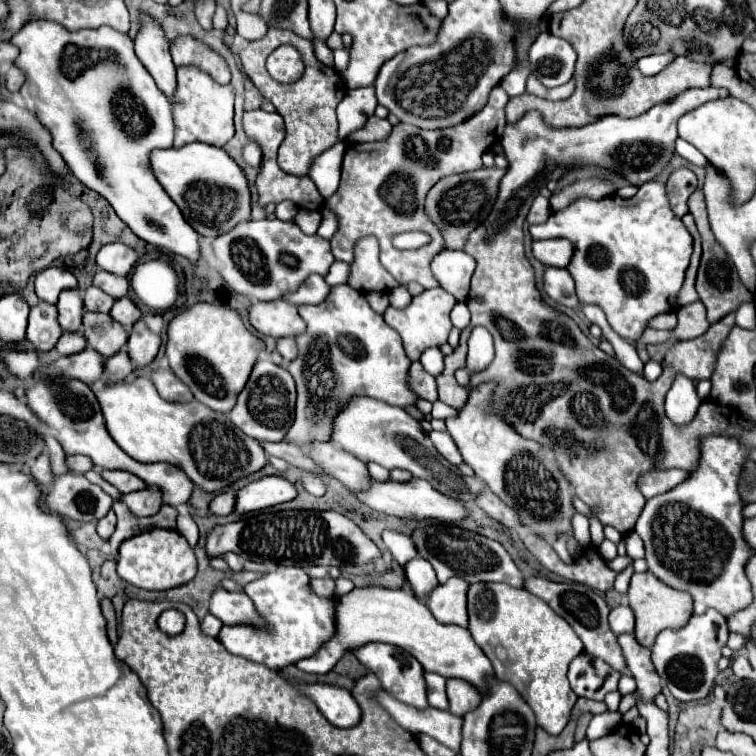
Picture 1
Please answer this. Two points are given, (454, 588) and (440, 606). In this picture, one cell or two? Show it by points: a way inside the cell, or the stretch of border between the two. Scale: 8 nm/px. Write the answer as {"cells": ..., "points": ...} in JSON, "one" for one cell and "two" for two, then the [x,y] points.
{"cells":"one","points":[[442,595]]}

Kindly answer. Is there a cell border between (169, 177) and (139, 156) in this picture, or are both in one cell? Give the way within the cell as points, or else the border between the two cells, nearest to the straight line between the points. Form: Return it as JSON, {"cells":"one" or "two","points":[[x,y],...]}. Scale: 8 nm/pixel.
{"cells":"two","points":[[174,147],[153,150],[153,153],[150,155],[150,163],[157,180],[163,186],[163,190],[167,191],[171,200],[177,204],[183,215]]}

